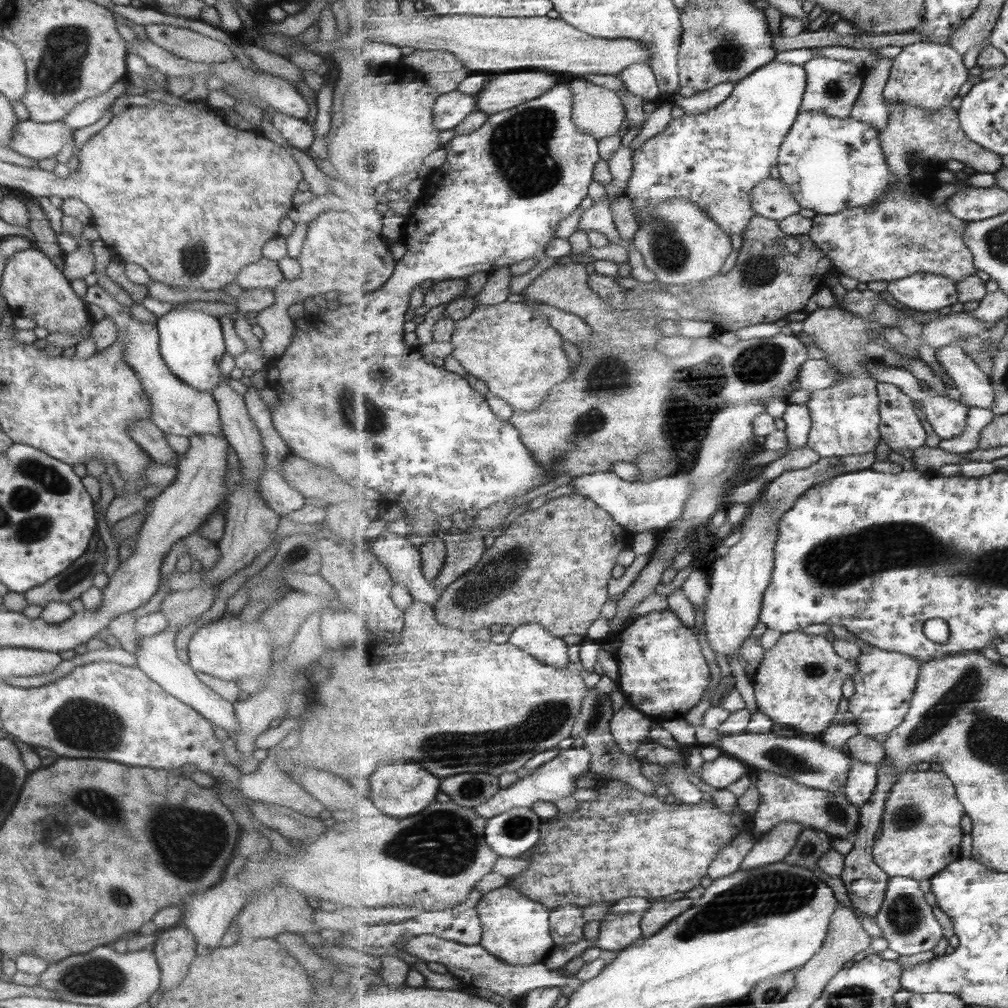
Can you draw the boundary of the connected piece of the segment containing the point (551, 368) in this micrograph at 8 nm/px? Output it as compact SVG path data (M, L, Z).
M506 301L502 304L478 306L469 318L458 321L457 331L452 340L455 345L452 354L468 373L487 382L492 391L512 403L516 410L533 411L543 405L557 384L572 376L574 362L564 348L564 341L563 334L552 326L545 314L524 301Z

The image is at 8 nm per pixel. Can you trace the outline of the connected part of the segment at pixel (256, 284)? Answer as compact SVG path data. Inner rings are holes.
M263 256L258 262L244 266L244 269L238 273L235 284L245 290L252 288L276 290L279 285L284 283L284 280L277 262Z

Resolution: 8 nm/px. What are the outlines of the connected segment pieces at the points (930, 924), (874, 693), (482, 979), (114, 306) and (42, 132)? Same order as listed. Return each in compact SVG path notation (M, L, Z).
M915 878L891 879L886 902L878 914L878 924L884 938L890 942L890 948L900 956L930 952L944 940L944 926L938 922L933 906L926 900L926 894L920 890L920 882Z
M873 645L864 646L858 658L861 670L855 677L857 692L849 700L851 712L857 716L856 726L868 736L894 732L911 712L915 694L924 668L919 658L908 654L884 651Z
M402 935L398 937L399 939L395 942L397 948L418 956L424 961L439 962L445 965L449 972L462 978L472 987L488 988L488 990L512 999L518 998L518 996L526 997L529 992L537 988L560 987L564 984L578 988L584 984L579 978L571 978L570 975L564 975L551 969L546 962L532 966L512 966L486 950L482 945L464 945L436 935Z
M88 286L81 299L87 306L97 304L116 323L118 341L125 346L124 360L134 369L142 386L147 390L152 412L151 421L165 434L191 437L202 433L220 433L221 421L213 393L198 392L174 376L160 354L160 339L157 326L151 322L140 322L131 317L130 308L118 303L102 286Z
M19 120L12 131L8 148L36 161L55 158L72 141L74 132L64 121L42 123Z

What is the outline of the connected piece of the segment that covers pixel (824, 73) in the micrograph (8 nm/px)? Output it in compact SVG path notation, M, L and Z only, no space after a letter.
M825 56L815 57L805 64L809 76L809 85L802 111L812 114L829 114L836 118L850 118L859 101L861 90L864 90L866 68L860 68L853 62L826 58Z

